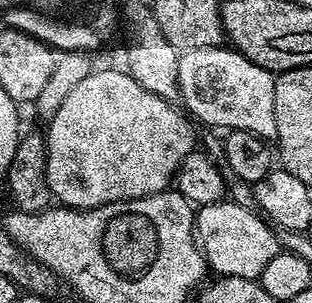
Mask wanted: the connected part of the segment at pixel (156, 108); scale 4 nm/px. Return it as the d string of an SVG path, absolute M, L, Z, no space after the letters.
M120 70L92 73L92 77L84 77L80 85L73 87L64 105L60 105L48 121L50 128L45 128L46 185L61 206L81 211L167 190L184 157L195 150L193 126L195 124L173 102L144 89Z

